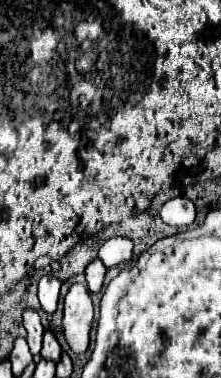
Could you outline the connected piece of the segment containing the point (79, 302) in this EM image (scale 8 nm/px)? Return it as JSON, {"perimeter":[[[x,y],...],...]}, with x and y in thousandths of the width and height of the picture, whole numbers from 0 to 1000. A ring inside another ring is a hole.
{"perimeter":[[[330,751],[294,783],[285,884],[339,937],[376,937],[403,915],[421,857],[421,799],[385,751]]]}

